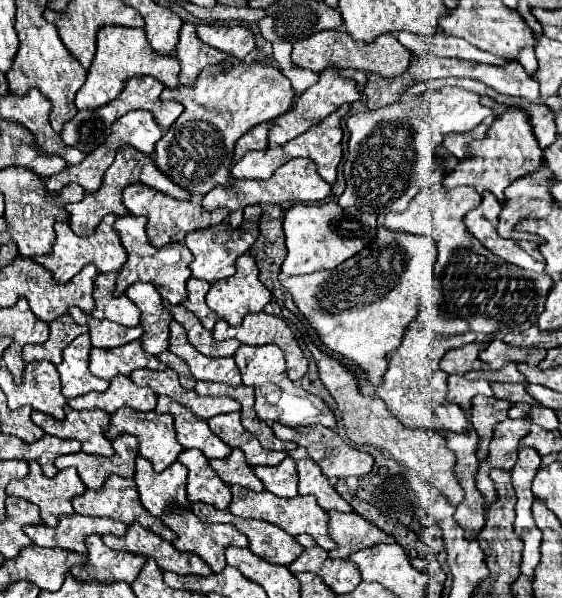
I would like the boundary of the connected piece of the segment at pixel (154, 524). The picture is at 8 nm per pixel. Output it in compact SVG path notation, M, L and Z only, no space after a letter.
M111 474L111 476L103 482L101 490L91 490L91 488L87 488L81 496L71 498L71 504L73 504L73 508L75 508L77 514L83 514L83 516L107 516L107 518L113 518L113 520L119 520L119 522L125 522L125 524L137 522L137 524L141 524L143 528L147 528L147 530L159 534L161 538L165 538L165 540L169 540L169 542L175 540L175 532L173 532L171 528L167 528L167 526L161 522L161 518L155 518L155 516L151 516L151 514L145 510L145 506L143 506L141 500L139 500L137 486L135 486L135 482L133 482L131 478L121 478L121 476Z

